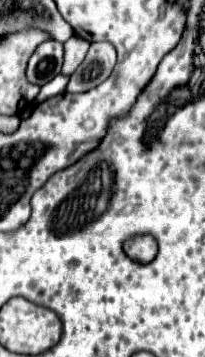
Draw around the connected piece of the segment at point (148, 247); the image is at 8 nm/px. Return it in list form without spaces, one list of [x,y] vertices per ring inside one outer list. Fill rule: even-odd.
[[[134,235],[134,239],[126,239],[122,249],[136,263],[150,263],[158,253],[158,243],[154,243],[152,235]]]

